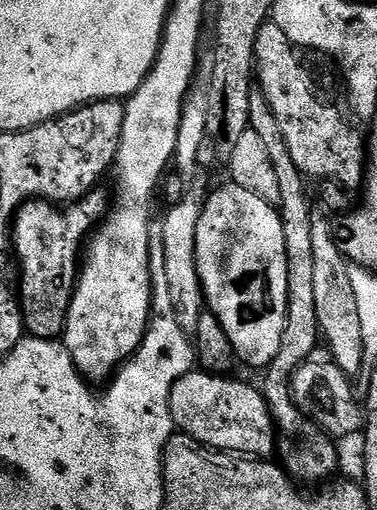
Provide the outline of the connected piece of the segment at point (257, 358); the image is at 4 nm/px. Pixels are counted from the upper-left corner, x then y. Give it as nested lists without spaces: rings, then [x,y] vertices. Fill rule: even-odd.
[[[226,183],[222,189],[217,189],[209,198],[204,198],[201,214],[199,215],[199,227],[195,235],[195,259],[197,260],[197,271],[201,280],[201,291],[203,294],[204,304],[208,312],[219,319],[223,331],[227,331],[227,339],[231,339],[231,347],[235,354],[236,360],[245,365],[250,365],[258,371],[264,370],[275,359],[279,351],[279,339],[283,339],[283,327],[287,319],[287,299],[289,298],[289,288],[287,287],[287,247],[283,239],[283,223],[281,222],[280,212],[274,206],[269,205],[259,195],[247,191],[247,187],[239,187],[232,183]]]

